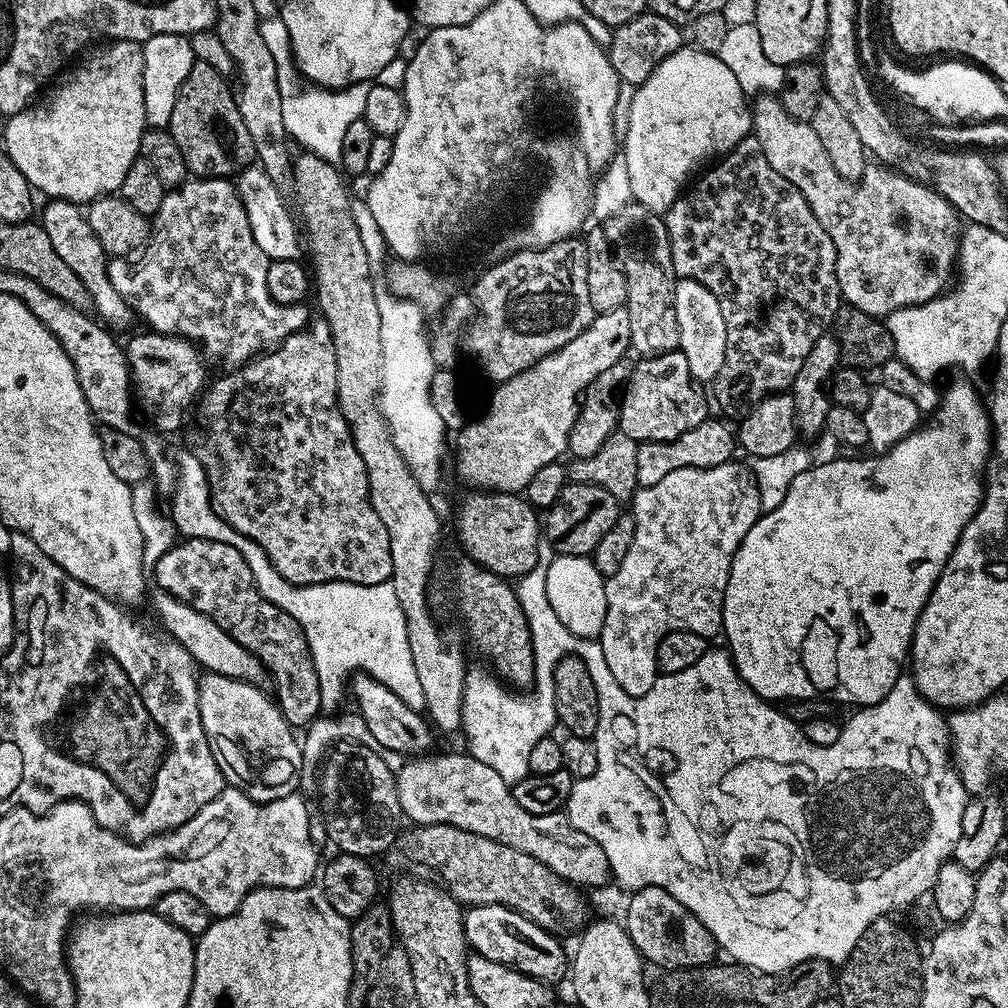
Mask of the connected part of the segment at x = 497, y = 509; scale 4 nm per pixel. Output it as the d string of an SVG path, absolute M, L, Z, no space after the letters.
M469 491L458 510L458 538L473 563L507 580L525 576L541 563L542 526L537 509L517 493Z

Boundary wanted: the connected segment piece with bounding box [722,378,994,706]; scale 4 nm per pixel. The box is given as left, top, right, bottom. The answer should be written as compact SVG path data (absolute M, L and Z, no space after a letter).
M960 378L964 380L956 380L952 384L952 388L943 389L940 397L940 406L934 413L933 422L929 428L921 427L919 431L913 431L908 436L902 438L896 445L886 452L879 454L869 455L867 458L861 458L854 461L844 461L837 458L830 458L825 464L813 463L811 467L808 467L804 473L798 474L794 478L793 484L790 486L786 493L786 498L777 509L764 512L760 519L756 521L756 524L746 534L746 538L742 538L742 542L738 546L738 550L732 555L732 565L730 566L730 578L726 582L726 594L724 595L724 626L722 629L723 639L728 639L726 643L727 651L732 657L732 661L736 663L736 673L741 676L750 687L752 687L760 697L769 702L787 702L790 700L802 700L802 699L814 699L827 698L837 705L840 704L856 704L852 706L867 706L870 704L877 704L882 702L882 698L886 698L886 694L890 694L890 690L894 686L894 682L898 682L898 678L905 671L906 661L910 656L910 649L912 646L912 635L916 629L916 623L918 618L922 614L922 610L926 606L926 602L930 598L930 594L934 590L934 586L938 582L938 578L942 574L942 570L946 566L946 562L950 558L950 554L954 550L954 546L958 542L958 538L962 534L962 530L968 524L968 517L973 516L984 499L984 490L986 487L986 453L989 451L990 445L994 439L994 433L990 427L990 412L984 404L980 401L980 396L976 393L976 388L971 384L971 379Z

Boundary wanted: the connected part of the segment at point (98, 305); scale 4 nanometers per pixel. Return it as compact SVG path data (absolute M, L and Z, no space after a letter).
M49 199L46 204L48 205L45 206L44 213L38 216L38 223L46 230L46 238L50 238L50 243L58 253L58 258L62 258L62 262L66 262L66 266L70 266L70 270L74 270L74 274L82 278L82 286L86 286L92 299L91 307L96 308L95 315L109 329L130 327L132 320L134 321L134 310L125 302L122 294L114 290L110 282L109 257L104 251L102 242L94 238L94 230L90 230L90 222L85 209L74 201Z

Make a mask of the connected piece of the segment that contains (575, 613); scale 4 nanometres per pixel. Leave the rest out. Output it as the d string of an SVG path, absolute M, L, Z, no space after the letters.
M564 552L550 560L546 574L546 596L558 620L580 639L599 637L606 618L605 577L584 554Z

